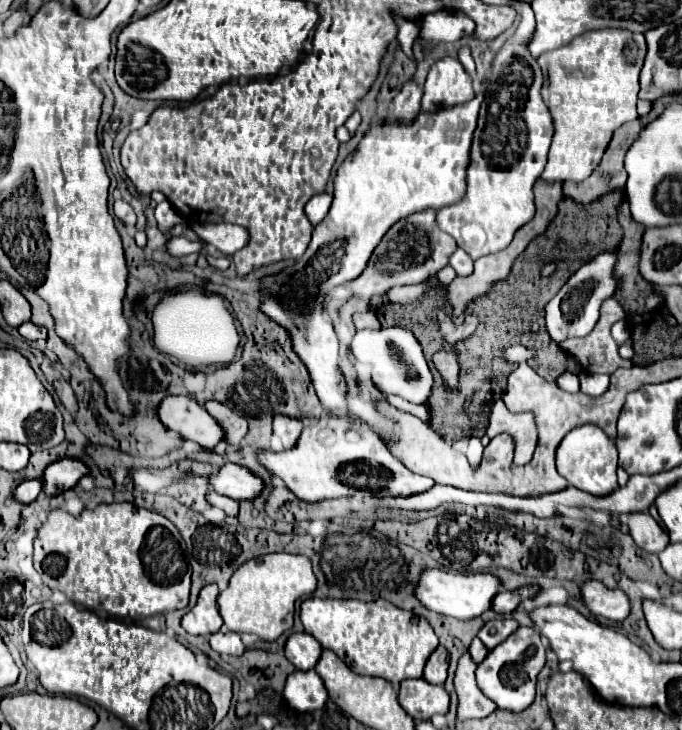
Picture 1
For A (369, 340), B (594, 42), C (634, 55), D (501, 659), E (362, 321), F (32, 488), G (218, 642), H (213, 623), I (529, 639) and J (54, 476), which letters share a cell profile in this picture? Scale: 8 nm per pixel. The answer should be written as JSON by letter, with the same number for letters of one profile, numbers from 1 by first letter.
{"A":1,"B":2,"C":2,"D":3,"E":4,"F":5,"G":6,"H":7,"I":3,"J":8}

